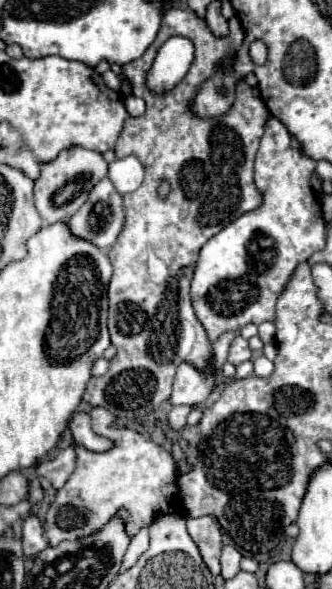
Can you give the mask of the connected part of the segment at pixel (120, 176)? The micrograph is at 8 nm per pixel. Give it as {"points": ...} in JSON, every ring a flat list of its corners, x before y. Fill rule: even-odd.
{"points":[[127,155,109,163,109,179,121,195,135,191,143,183,143,177,145,169,135,155]]}

